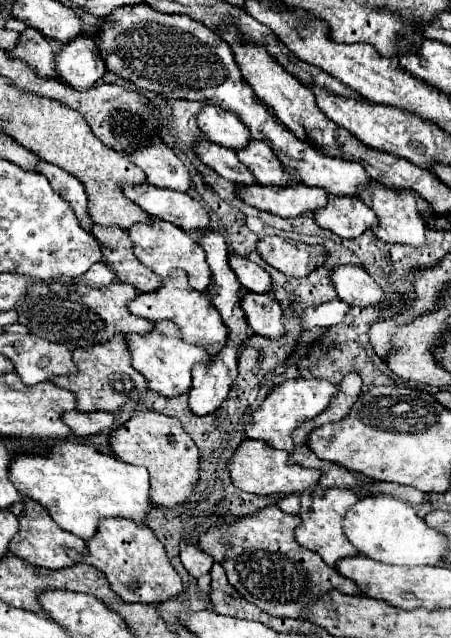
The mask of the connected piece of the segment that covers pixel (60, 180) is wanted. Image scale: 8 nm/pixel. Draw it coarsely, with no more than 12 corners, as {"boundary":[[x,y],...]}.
{"boundary":[[40,162],[50,186],[72,204],[84,230],[92,232],[88,196],[72,174]]}

